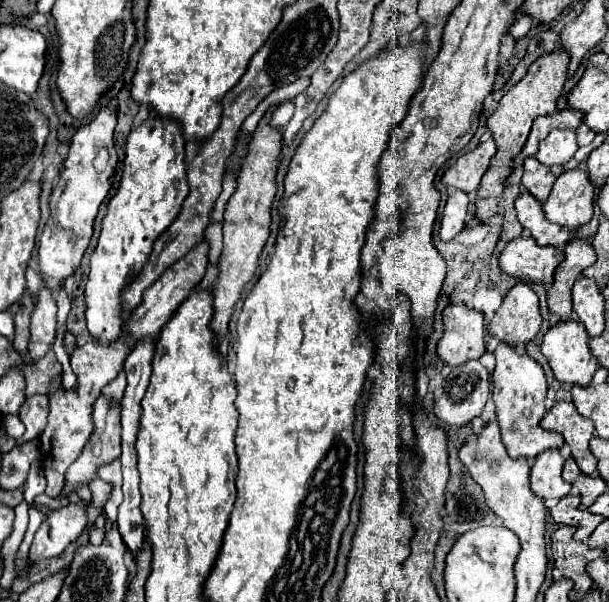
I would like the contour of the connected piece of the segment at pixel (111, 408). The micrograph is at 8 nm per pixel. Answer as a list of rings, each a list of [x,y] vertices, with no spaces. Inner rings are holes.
[[[100,394],[100,398],[94,402],[94,432],[90,436],[90,442],[84,446],[76,462],[68,468],[64,488],[56,500],[68,500],[70,494],[78,490],[78,486],[88,486],[98,476],[100,466],[110,464],[116,458],[120,458],[120,404],[112,402],[106,394]]]

